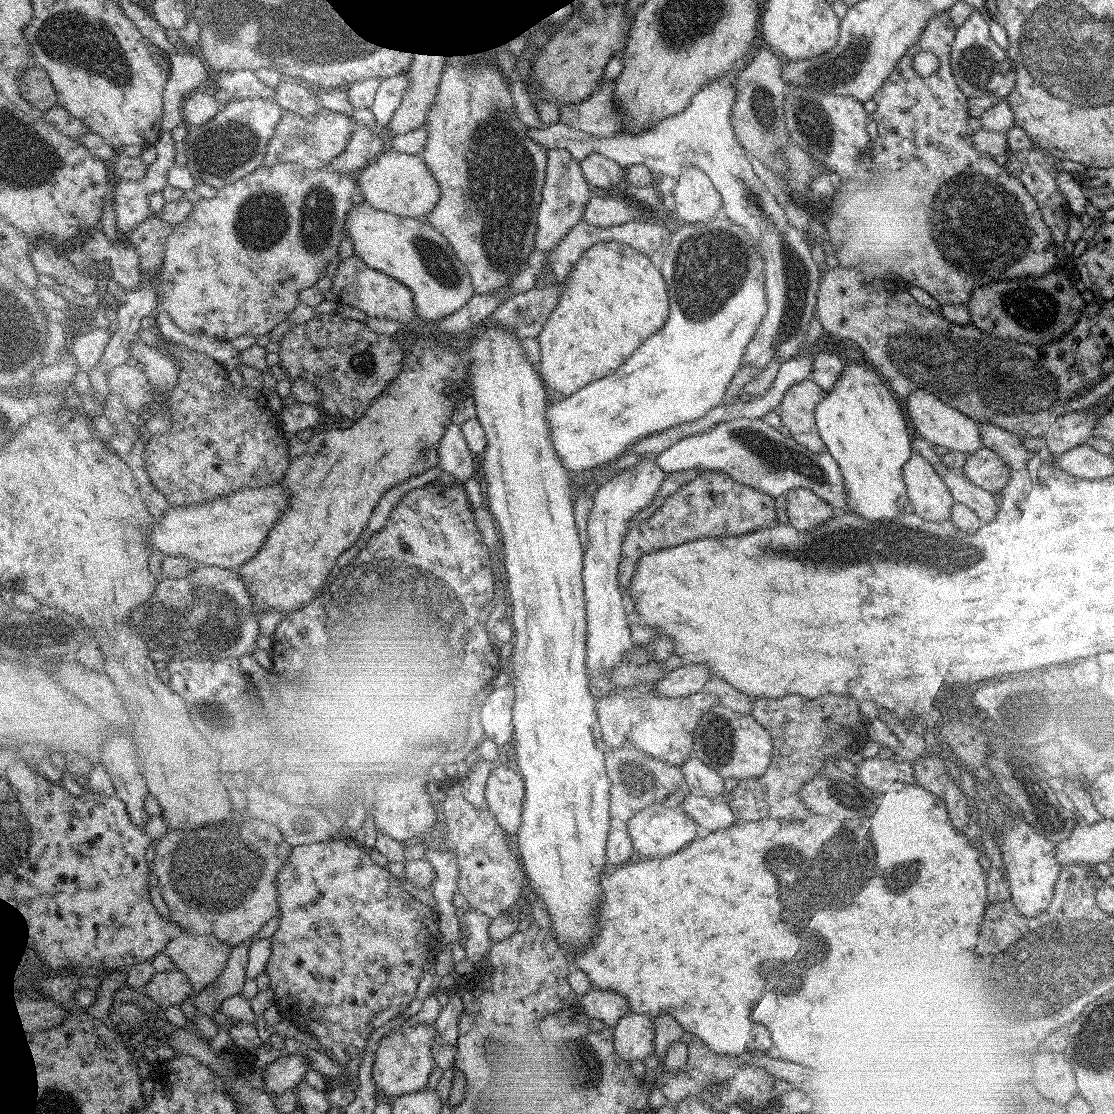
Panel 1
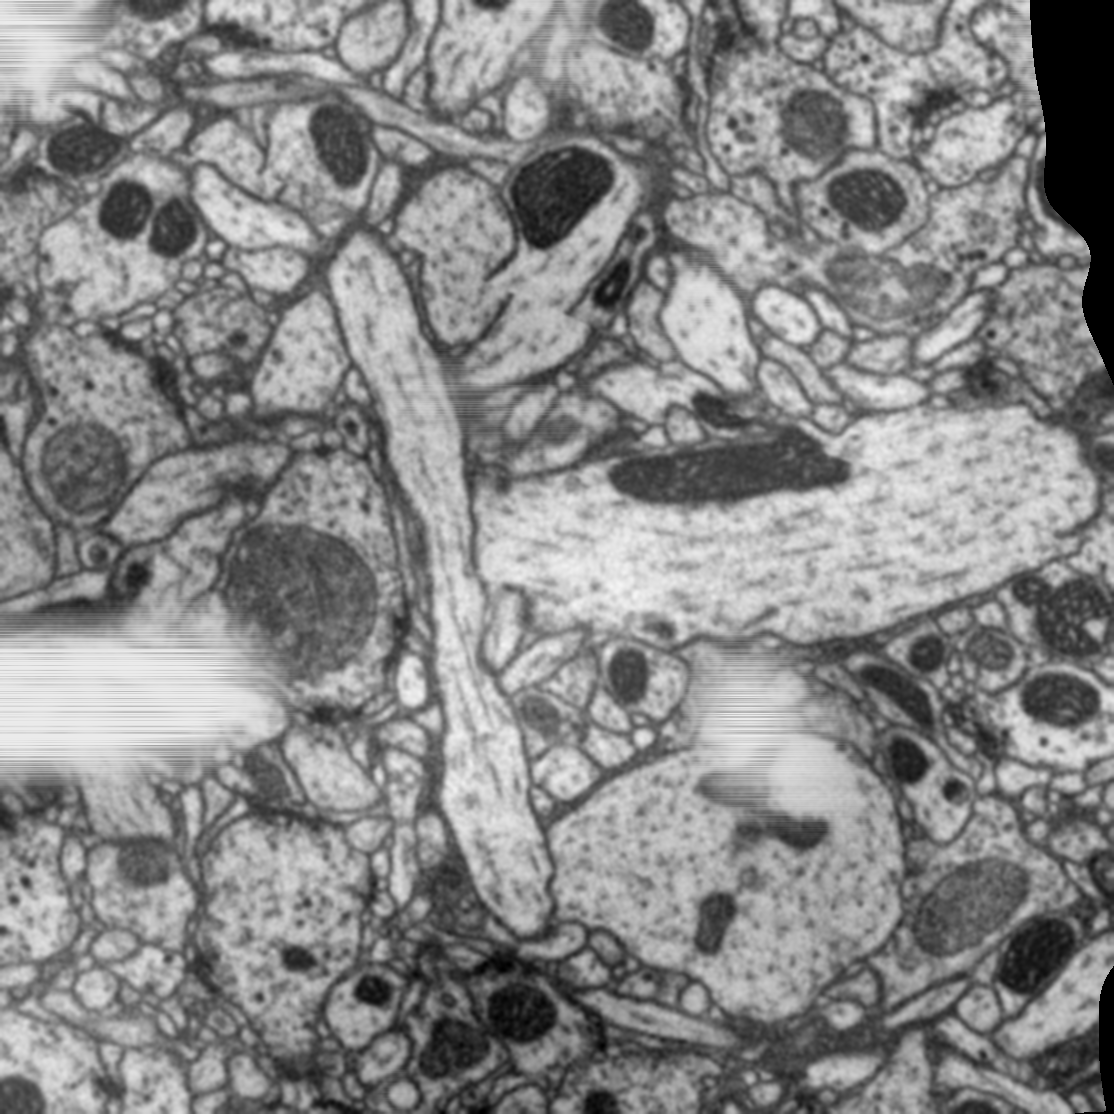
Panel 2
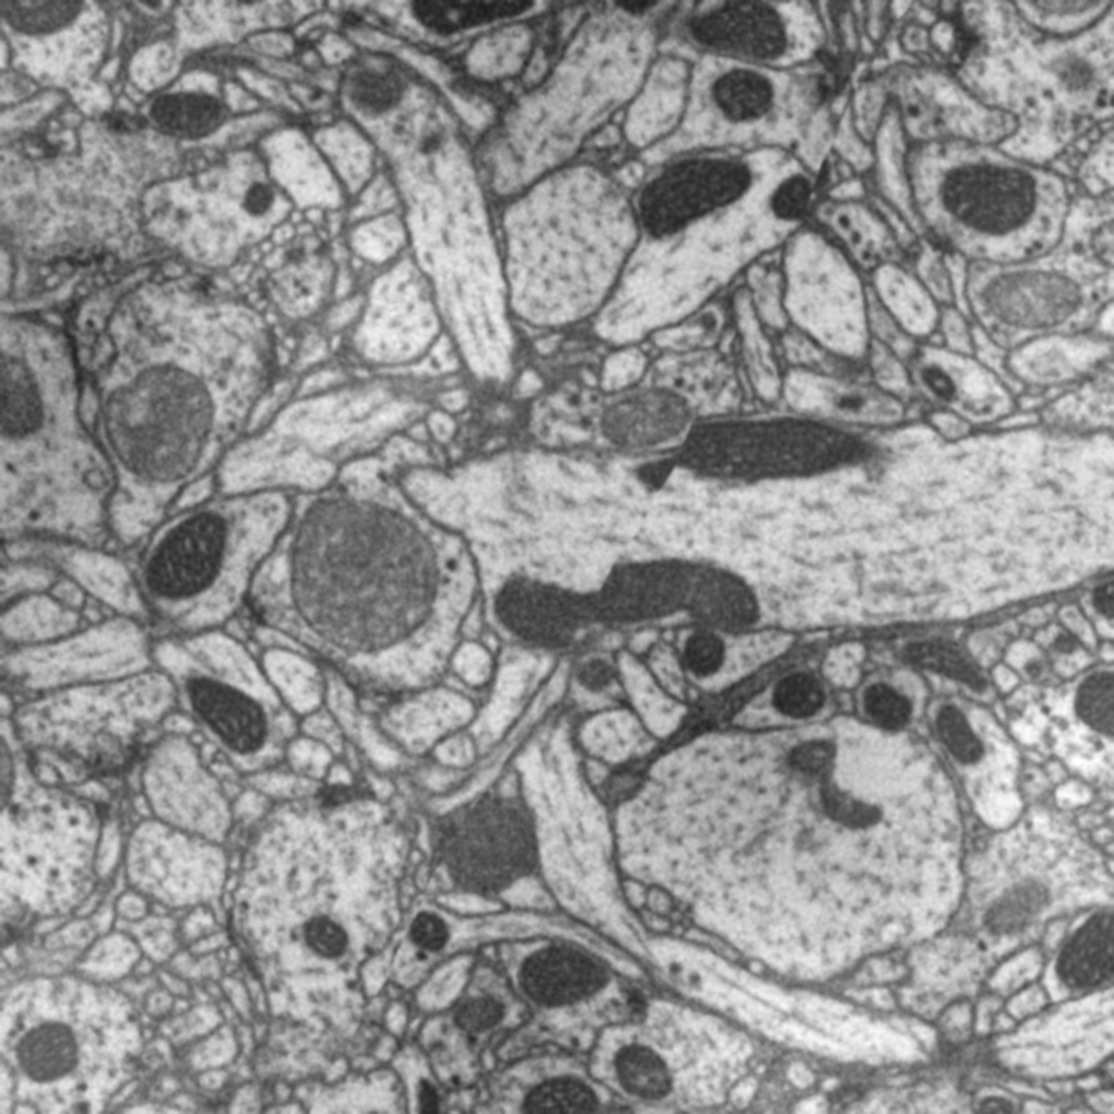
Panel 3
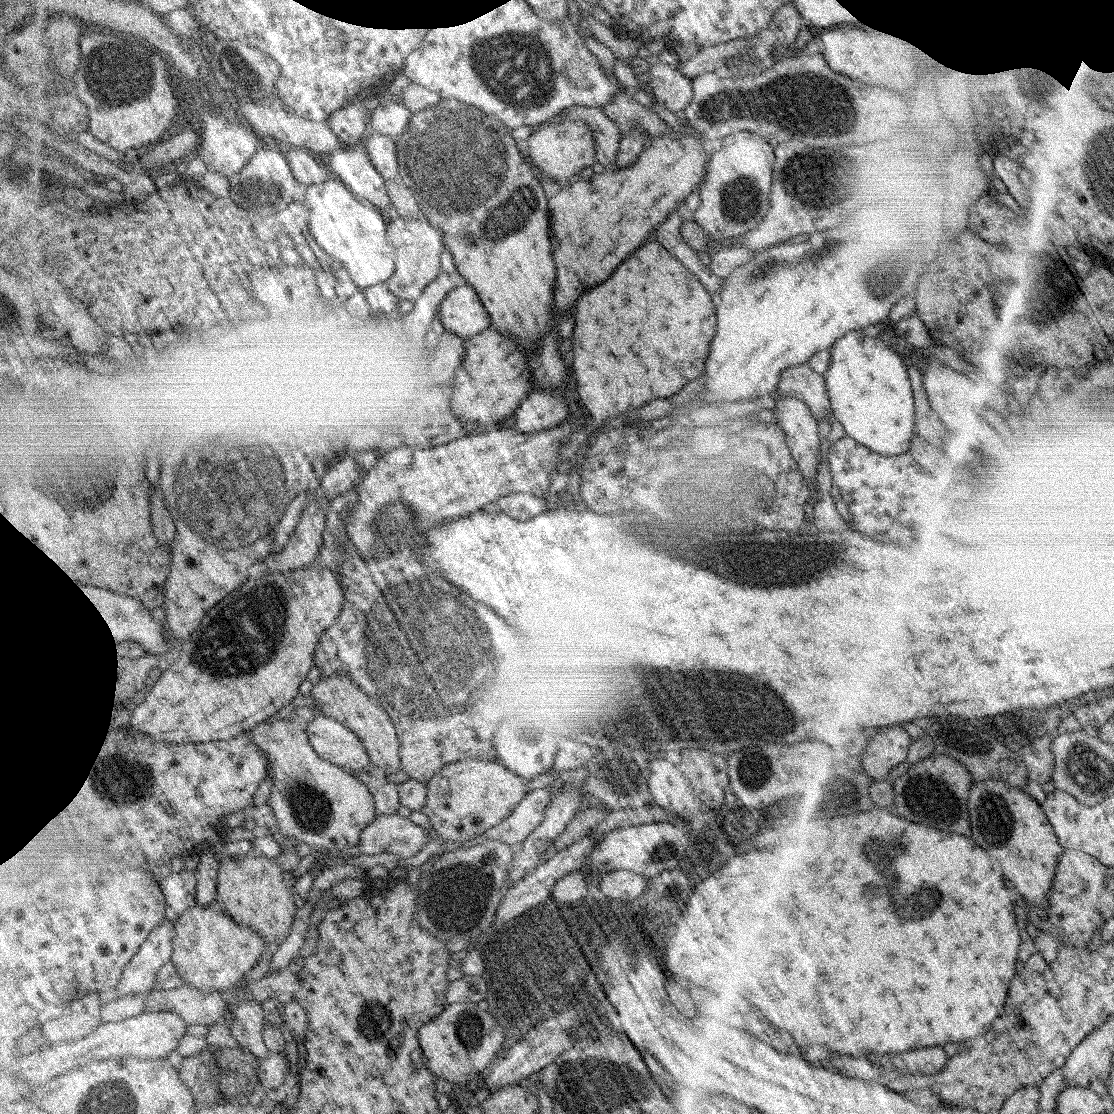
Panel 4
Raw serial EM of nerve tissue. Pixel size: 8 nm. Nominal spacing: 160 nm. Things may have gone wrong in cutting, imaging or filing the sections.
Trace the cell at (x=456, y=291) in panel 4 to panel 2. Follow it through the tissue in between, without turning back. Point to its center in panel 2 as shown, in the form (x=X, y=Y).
(x=279, y=270)

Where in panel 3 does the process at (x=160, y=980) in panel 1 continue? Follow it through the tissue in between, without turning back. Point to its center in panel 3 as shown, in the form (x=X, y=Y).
(x=115, y=958)

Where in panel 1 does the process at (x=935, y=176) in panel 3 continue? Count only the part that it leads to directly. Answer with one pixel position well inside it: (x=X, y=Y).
(x=1032, y=311)

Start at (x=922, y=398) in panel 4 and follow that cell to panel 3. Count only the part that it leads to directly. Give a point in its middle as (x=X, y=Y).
(x=883, y=325)

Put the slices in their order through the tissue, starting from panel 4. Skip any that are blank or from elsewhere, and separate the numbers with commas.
4, 3, 2, 1

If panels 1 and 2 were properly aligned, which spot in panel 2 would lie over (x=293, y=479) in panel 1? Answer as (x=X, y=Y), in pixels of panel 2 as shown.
(x=184, y=457)

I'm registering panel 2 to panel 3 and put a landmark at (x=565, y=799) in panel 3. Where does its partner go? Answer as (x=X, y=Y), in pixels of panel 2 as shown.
(x=505, y=839)

